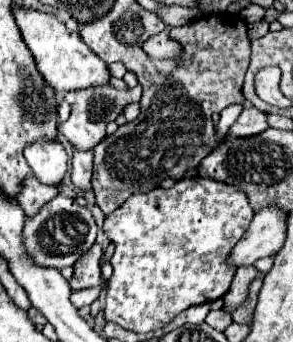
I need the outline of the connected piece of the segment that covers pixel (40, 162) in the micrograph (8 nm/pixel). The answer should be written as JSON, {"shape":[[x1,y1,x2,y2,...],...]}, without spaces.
{"shape":[[43,138,41,142,33,142,25,148,25,160,39,182,57,186,65,176,69,154,59,140,49,142]]}

